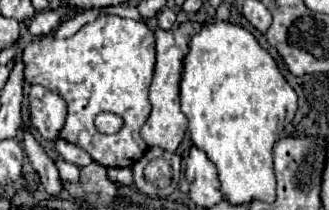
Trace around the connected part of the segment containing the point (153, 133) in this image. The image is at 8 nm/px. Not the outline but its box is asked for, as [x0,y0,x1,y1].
[140,22,202,152]

